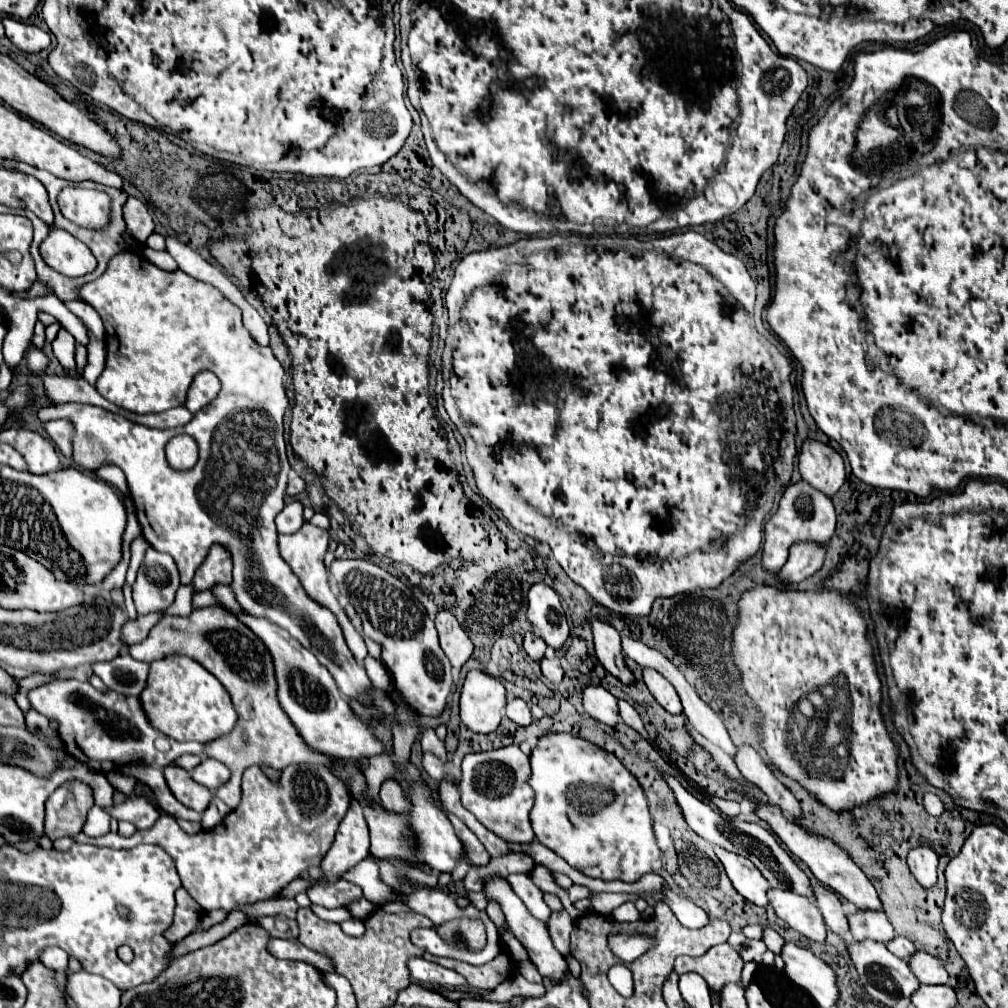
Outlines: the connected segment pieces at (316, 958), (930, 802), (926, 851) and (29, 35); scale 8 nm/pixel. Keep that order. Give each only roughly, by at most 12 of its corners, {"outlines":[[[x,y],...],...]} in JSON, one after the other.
{"outlines":[[[269,939],[267,949],[277,959],[317,965],[335,973],[329,957],[307,949],[299,939]],[[935,793],[923,795],[923,807],[935,817],[945,811]],[[919,845],[907,855],[911,873],[923,887],[937,883],[939,857]],[[3,19],[7,39],[23,53],[49,47],[49,35],[35,25]]]}

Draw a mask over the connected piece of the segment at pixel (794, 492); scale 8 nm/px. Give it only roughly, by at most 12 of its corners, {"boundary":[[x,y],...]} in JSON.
{"boundary":[[805,481],[789,485],[765,525],[761,565],[777,573],[789,547],[827,545],[835,507]]}

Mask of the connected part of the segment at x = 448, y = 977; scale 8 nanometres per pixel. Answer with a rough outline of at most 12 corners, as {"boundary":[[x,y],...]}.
{"boundary":[[413,957],[407,961],[413,983],[467,989],[459,973]]}

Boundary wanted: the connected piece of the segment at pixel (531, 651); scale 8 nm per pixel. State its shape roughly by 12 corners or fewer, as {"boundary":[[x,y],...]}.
{"boundary":[[525,633],[523,647],[533,661],[545,655],[545,641]]}

